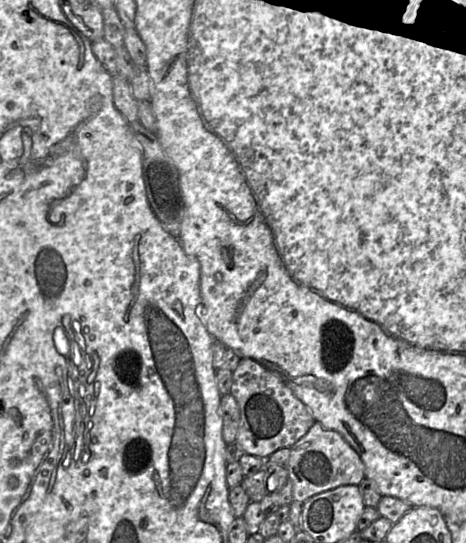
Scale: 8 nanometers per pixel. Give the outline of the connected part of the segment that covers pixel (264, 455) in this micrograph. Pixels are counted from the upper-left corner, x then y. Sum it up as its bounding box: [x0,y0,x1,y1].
[230,358,316,460]

